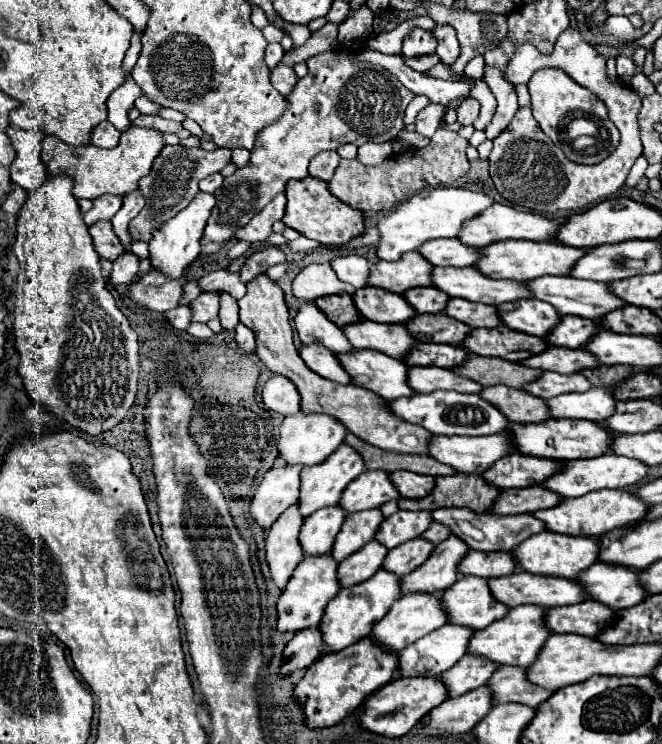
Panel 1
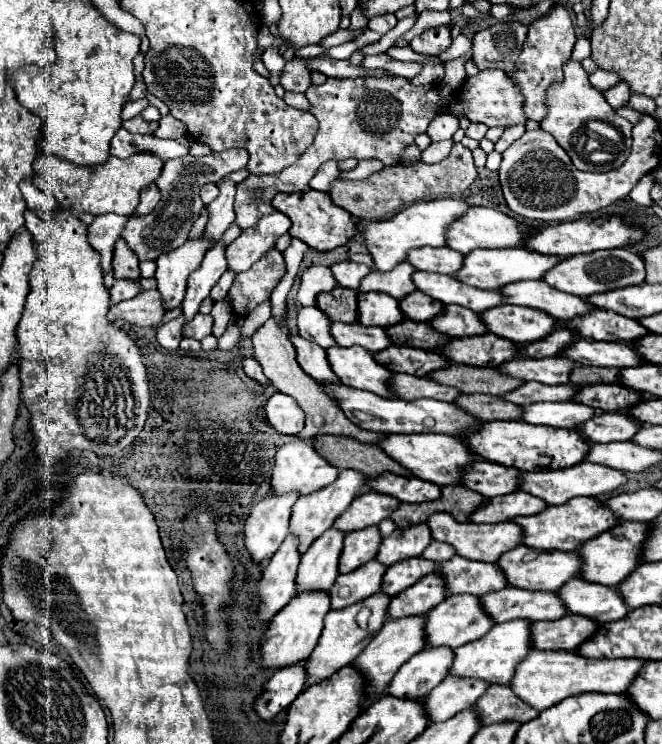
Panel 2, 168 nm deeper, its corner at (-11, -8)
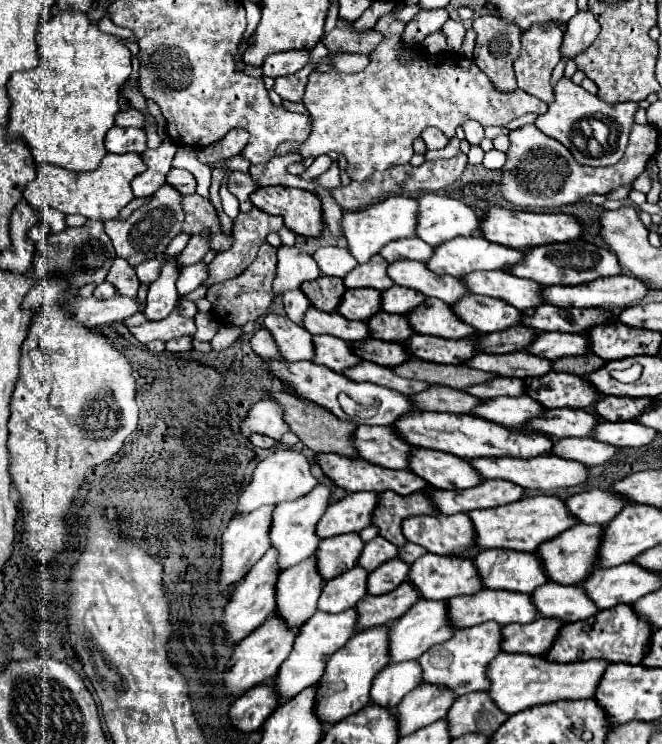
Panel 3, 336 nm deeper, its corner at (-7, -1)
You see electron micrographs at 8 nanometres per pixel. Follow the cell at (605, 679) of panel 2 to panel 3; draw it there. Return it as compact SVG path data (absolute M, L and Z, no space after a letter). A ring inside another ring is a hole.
M502 652L488 666L488 678L492 680L492 686L488 692L490 692L492 700L496 702L496 706L500 706L502 712L516 714L526 708L556 702L556 700L592 698L596 692L596 686L600 684L600 676L604 674L606 668L608 668L608 662L604 662L604 660L558 664L544 656Z

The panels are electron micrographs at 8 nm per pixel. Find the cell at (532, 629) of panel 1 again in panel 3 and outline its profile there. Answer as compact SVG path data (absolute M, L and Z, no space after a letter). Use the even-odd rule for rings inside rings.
M484 622L480 626L458 630L454 638L432 646L428 652L424 652L418 658L424 670L422 678L424 682L452 688L456 696L476 692L476 690L488 690L490 688L488 676L486 676L488 666L498 656L498 652L502 652L500 646L502 646L502 628L498 626L498 622Z

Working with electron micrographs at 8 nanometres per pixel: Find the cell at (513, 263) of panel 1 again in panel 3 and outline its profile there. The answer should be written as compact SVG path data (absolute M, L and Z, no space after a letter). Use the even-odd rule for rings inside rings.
M468 236L468 238L454 238L454 240L448 240L448 242L436 246L436 252L430 258L430 262L426 262L426 266L436 274L450 274L450 276L462 278L476 270L508 270L514 264L522 262L522 258L524 258L522 250L490 242L484 236L478 236L478 238Z

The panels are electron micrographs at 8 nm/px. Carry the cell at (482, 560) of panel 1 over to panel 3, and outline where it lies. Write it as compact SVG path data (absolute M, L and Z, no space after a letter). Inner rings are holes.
M426 552L412 564L408 580L428 600L448 600L460 594L476 594L484 588L480 578L476 578L472 558L438 556L432 552Z

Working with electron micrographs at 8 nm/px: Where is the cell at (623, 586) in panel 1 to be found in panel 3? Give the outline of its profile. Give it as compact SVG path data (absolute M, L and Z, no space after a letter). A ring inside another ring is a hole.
M548 580L532 592L532 602L542 616L554 616L564 622L578 622L600 612L584 592L582 584L564 586Z

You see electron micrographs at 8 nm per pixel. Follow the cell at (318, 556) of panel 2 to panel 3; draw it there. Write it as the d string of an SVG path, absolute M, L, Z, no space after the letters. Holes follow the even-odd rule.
M316 556L284 570L276 584L276 612L288 626L300 626L316 612L324 580L318 572Z

